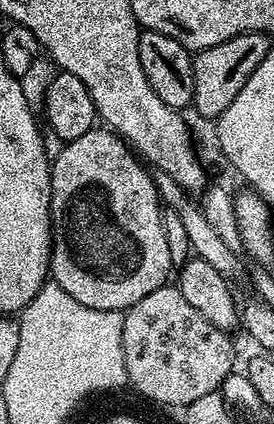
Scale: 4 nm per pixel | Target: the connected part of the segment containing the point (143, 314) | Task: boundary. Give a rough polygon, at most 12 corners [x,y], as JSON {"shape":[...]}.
{"shape":[[172,283],[124,313],[128,385],[156,405],[217,392],[236,349]]}

